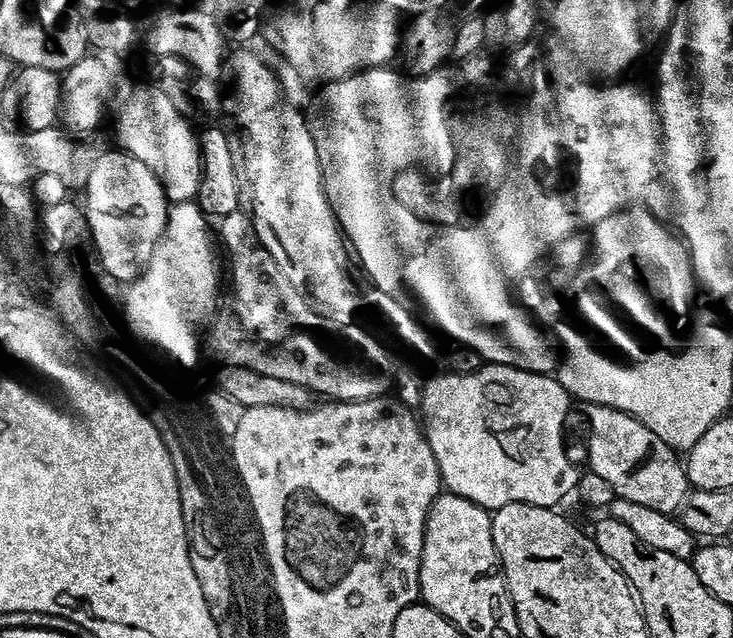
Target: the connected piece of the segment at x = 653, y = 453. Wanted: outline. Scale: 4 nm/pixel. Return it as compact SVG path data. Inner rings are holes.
M601 407L596 413L596 433L588 444L591 475L605 479L616 496L638 502L638 506L675 513L690 491L688 474L681 457L644 426L639 418L606 407Z

